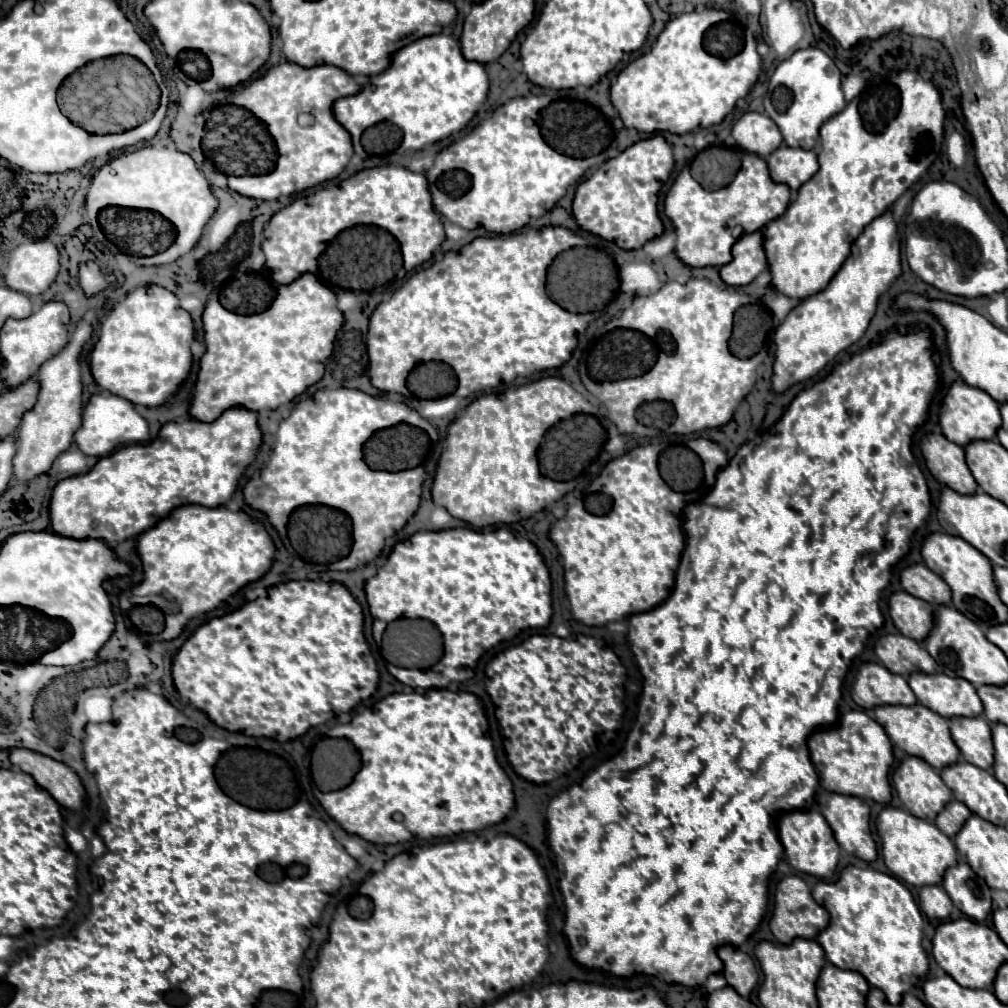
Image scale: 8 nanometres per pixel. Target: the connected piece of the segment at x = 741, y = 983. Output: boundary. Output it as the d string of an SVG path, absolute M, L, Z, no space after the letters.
M721 947L717 953L719 953L719 959L725 965L723 975L725 975L727 983L741 997L749 997L749 993L753 991L753 987L759 981L759 973L757 973L757 967L755 967L753 959L747 953L737 951L733 947Z

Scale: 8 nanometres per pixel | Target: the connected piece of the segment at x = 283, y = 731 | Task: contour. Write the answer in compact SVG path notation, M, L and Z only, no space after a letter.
M287 581L287 583L279 583L275 587L269 589L269 593L265 597L259 597L247 605L243 605L241 609L223 615L223 617L213 617L211 621L207 621L205 625L201 625L179 649L179 653L173 659L173 685L179 691L181 697L189 699L189 703L193 707L197 707L201 713L205 713L215 725L227 729L227 731L239 731L243 735L251 735L251 737L273 738L277 741L291 741L297 739L299 735L303 735L307 729L327 723L331 719L335 719L341 711L349 711L353 709L357 703L361 703L363 699L371 697L377 689L379 683L379 673L377 673L377 663L369 651L369 645L365 641L363 635L363 611L361 605L353 599L353 595L339 583L333 583L331 587L323 581Z

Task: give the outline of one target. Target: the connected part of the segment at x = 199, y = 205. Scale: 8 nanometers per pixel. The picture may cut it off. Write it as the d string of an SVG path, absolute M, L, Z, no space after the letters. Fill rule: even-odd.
M147 145L119 155L93 175L85 199L89 221L97 221L97 213L109 205L147 209L161 213L167 221L173 221L177 229L173 245L165 249L165 253L157 253L157 257L141 257L141 265L165 265L177 261L181 255L191 251L191 247L201 237L205 223L217 209L217 199L213 197L205 175L197 169L195 161L187 153L159 145Z

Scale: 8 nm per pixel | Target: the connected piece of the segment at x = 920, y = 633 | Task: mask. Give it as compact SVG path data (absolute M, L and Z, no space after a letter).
M897 591L889 599L889 615L895 627L915 641L923 641L933 627L933 607L905 591Z

